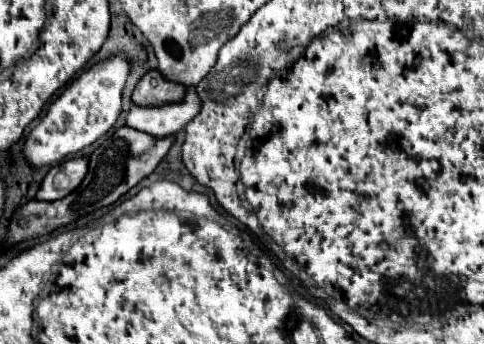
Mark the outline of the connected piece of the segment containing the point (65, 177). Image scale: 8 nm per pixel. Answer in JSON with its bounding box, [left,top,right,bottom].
[37,156,89,202]

